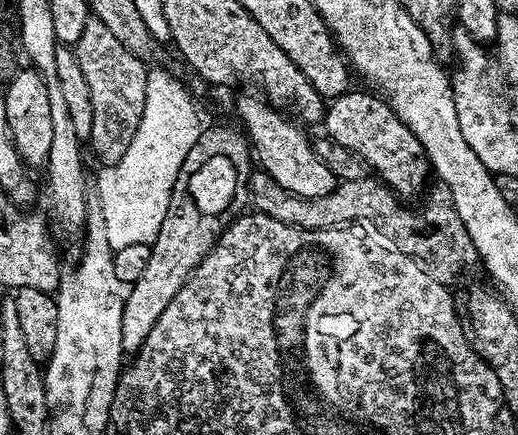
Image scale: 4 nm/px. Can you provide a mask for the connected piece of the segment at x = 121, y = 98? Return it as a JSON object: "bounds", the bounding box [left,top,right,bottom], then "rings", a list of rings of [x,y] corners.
{"bounds":[72,31,148,167],"rings":[[[88,31],[80,35],[72,48],[80,63],[80,71],[84,71],[88,91],[92,95],[92,131],[88,145],[94,148],[94,157],[99,161],[97,164],[105,167],[120,163],[120,159],[124,159],[124,151],[128,151],[130,141],[138,130],[138,124],[144,115],[148,69],[113,35],[105,31],[97,32]]]}

